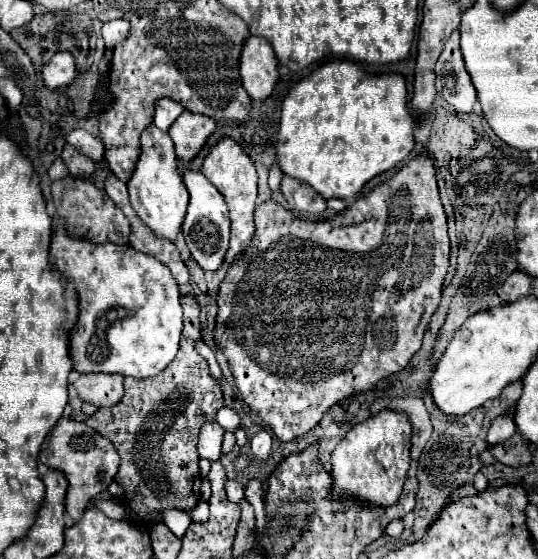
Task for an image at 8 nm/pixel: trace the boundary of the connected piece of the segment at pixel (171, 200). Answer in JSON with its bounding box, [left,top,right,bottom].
[128,124,188,242]

